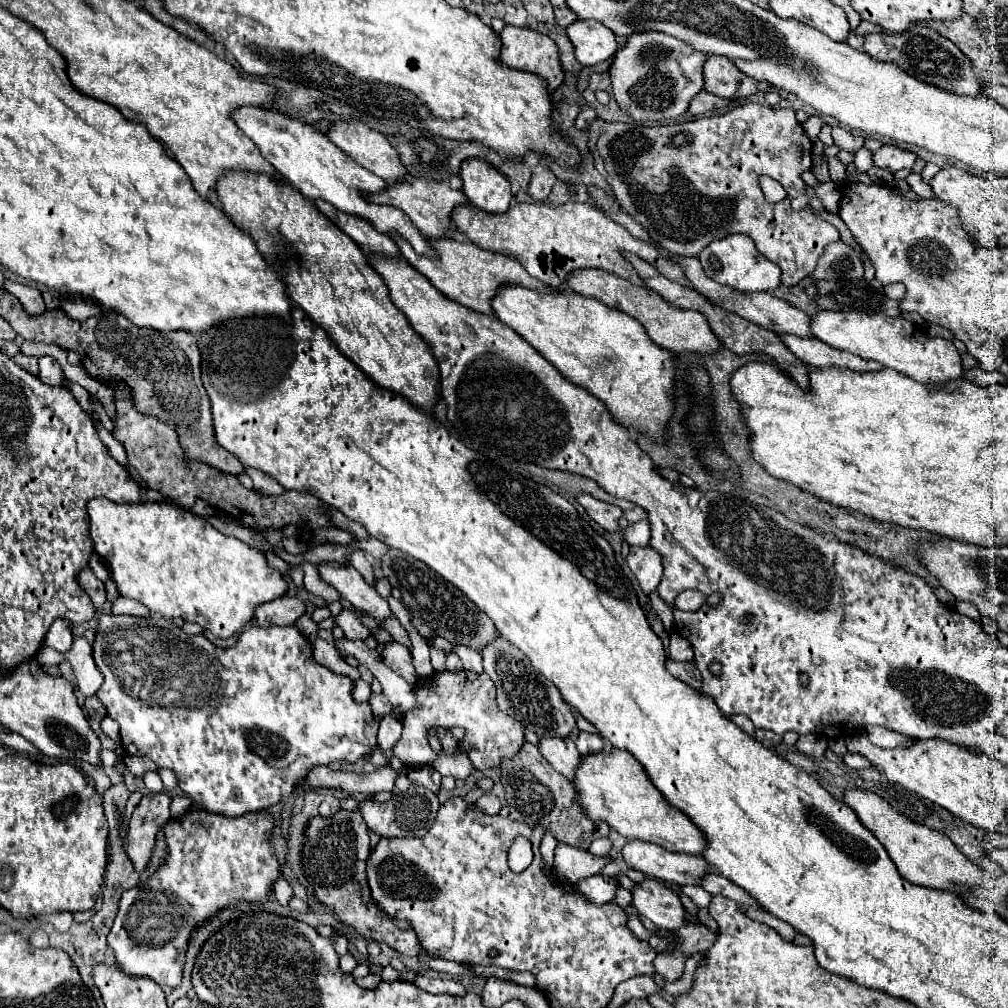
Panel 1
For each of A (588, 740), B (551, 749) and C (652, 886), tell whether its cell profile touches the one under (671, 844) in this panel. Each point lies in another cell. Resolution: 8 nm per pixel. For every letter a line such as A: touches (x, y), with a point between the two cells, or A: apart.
A: touches (593, 753)
B: touches (575, 767)
C: apart

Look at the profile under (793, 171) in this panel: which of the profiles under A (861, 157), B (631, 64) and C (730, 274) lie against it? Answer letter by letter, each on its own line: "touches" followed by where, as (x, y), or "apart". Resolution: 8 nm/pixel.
A: apart
B: touches (665, 123)
C: touches (755, 248)

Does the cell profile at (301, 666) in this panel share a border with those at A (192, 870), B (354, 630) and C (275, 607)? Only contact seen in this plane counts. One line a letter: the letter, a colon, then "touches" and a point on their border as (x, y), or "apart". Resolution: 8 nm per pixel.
A: touches (231, 816)
B: apart
C: touches (276, 625)

